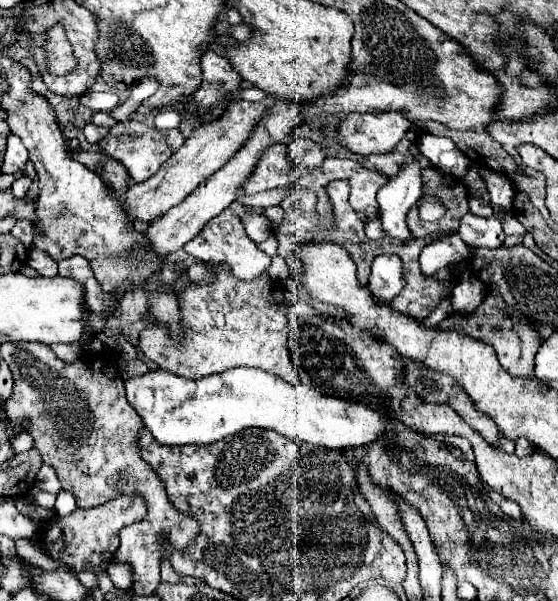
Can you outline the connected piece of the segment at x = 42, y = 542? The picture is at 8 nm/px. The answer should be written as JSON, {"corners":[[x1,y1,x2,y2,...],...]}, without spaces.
{"corners":[[135,496,115,498,103,506,89,510,77,508,69,516,53,516,45,524,43,532,31,540,31,544,41,552,47,552,55,562,65,564,71,574,85,572,87,566,93,568,95,574,103,574,109,564,109,554,117,550,119,532,133,522,141,522,145,518,145,512,147,508,143,506,143,498,135,498]]}

